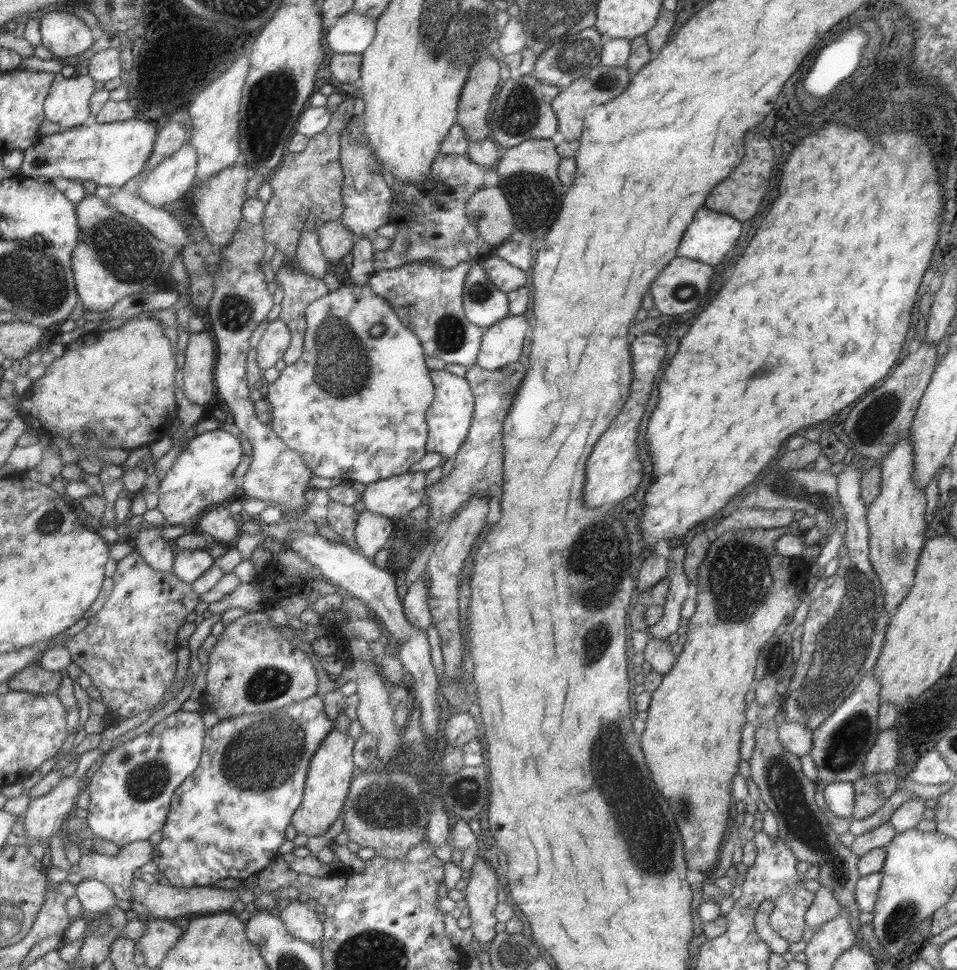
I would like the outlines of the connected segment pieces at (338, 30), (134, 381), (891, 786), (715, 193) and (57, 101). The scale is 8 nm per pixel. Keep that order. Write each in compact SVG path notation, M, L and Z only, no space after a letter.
M347 11L328 28L325 42L337 54L358 54L371 44L376 31L376 20L370 16Z
M140 313L116 330L84 333L76 341L65 346L64 355L49 364L44 375L32 381L21 396L19 416L25 419L33 430L49 437L67 438L72 446L86 443L86 432L91 429L111 449L140 448L143 444L159 440L161 434L165 436L171 422L177 420L177 404L173 398L175 366L178 366L178 362L175 362L171 342L163 336L159 320L149 318L149 313Z
M875 772L869 776L860 775L852 781L854 806L852 817L862 819L871 816L881 808L885 800L898 788L893 772Z
M747 132L743 160L735 166L731 176L727 176L723 182L719 182L717 186L711 188L711 192L705 198L705 208L731 214L735 220L751 218L757 212L755 208L761 204L765 186L769 184L771 166L773 166L773 150L771 150L769 142L759 132Z
M56 73L51 93L46 99L46 118L64 131L83 125L93 115L90 103L95 93L95 79L90 75L73 74L65 78Z

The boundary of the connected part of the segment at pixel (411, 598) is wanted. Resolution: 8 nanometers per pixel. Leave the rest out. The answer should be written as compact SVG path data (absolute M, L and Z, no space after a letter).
M423 573L407 588L402 607L407 622L425 632L432 625L431 608L427 599L427 576Z

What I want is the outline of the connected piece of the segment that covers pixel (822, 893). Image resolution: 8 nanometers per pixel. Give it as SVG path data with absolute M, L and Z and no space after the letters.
M820 886L814 892L813 903L803 916L803 940L807 942L814 932L817 932L826 922L837 917L839 910L839 904L831 896L829 889L826 886Z

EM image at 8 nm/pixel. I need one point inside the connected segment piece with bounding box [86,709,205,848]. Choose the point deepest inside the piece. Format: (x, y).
(130, 794)

